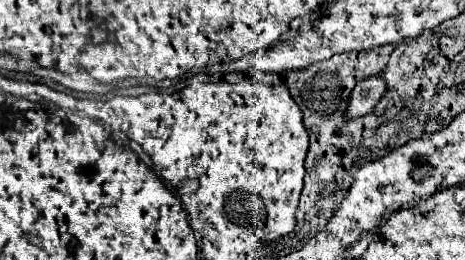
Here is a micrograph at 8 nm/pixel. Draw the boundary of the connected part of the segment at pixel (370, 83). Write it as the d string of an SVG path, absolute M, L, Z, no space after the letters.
M366 78L366 80L358 82L350 94L350 102L348 102L344 118L354 120L354 118L374 112L376 104L384 96L384 92L386 92L386 84L382 78Z

